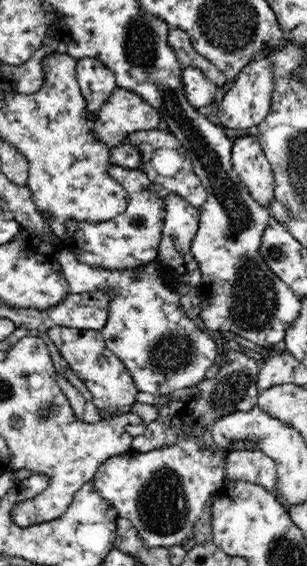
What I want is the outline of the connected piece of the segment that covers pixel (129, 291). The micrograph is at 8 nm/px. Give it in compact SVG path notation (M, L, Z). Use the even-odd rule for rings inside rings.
M65 247L59 248L56 258L70 293L91 292L99 287L111 292L109 317L100 332L105 337L106 348L114 352L131 373L138 391L166 396L206 380L206 371L215 363L221 344L185 315L178 293L159 282L153 262L136 268L102 270L78 262Z

